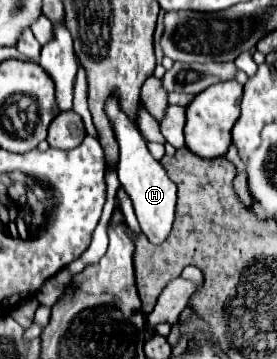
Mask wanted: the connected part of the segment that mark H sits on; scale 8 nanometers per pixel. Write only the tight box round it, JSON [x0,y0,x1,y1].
[105,98,177,244]

